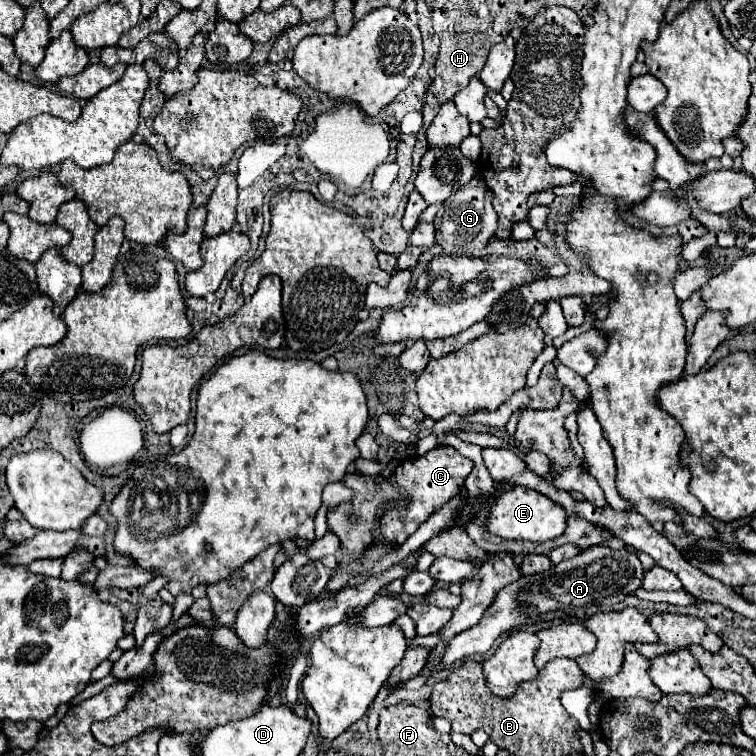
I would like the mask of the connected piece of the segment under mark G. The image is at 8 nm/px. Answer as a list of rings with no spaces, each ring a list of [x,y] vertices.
[[[475,176],[469,184],[459,188],[449,200],[445,200],[445,210],[439,210],[435,216],[435,228],[437,228],[437,244],[443,246],[447,254],[475,254],[479,248],[483,248],[491,234],[495,234],[497,228],[497,212],[493,210],[493,192],[485,184],[481,176]]]

